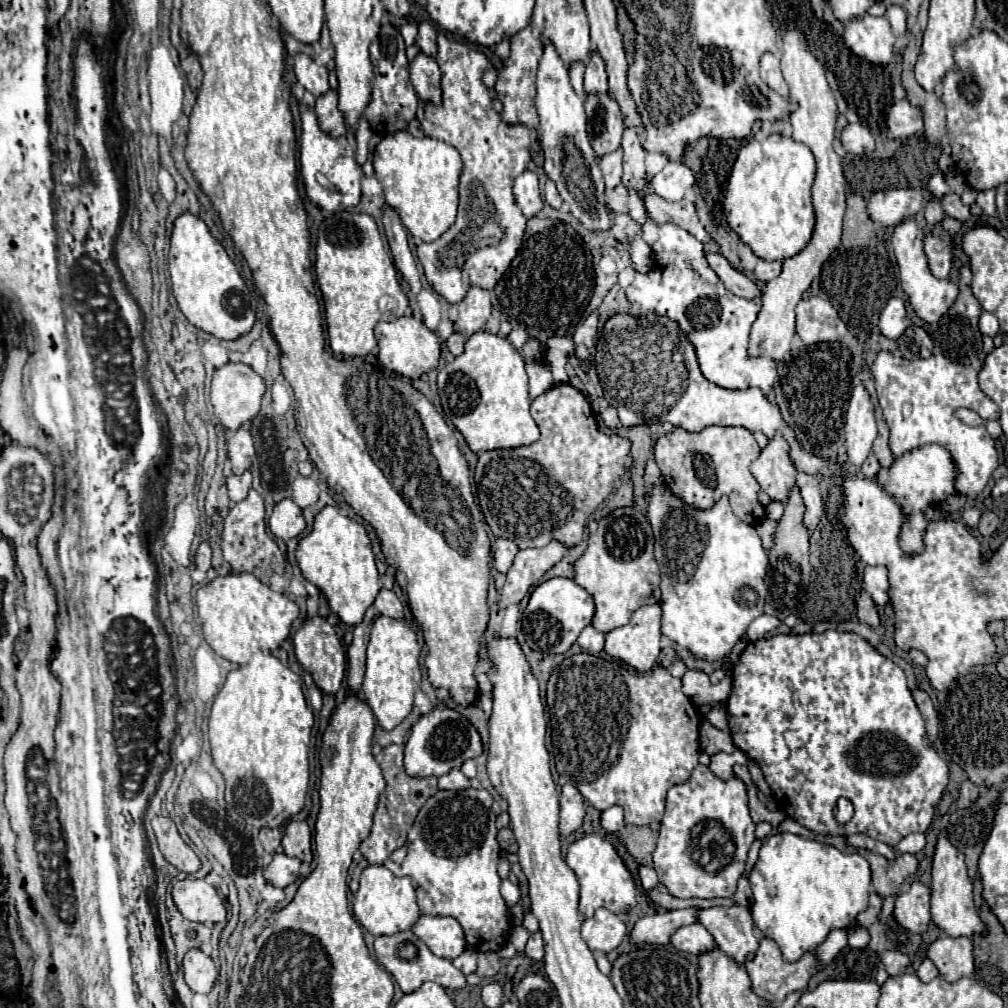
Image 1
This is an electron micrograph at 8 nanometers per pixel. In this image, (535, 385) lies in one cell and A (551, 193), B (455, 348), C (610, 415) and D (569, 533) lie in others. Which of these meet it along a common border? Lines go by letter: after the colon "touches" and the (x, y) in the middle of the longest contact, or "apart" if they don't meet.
A: apart
B: apart
C: apart
D: touches (544, 392)

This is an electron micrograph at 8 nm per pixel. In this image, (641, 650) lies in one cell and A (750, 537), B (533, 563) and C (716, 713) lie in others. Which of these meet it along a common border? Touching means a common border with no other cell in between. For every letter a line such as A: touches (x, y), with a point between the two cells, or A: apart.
A: touches (660, 619)
B: apart
C: apart

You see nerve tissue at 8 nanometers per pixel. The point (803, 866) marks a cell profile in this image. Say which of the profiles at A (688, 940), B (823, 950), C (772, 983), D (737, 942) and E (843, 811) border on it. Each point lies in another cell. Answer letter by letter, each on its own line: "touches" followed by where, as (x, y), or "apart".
A: apart
B: touches (828, 934)
C: touches (781, 951)
D: touches (753, 920)
E: apart

